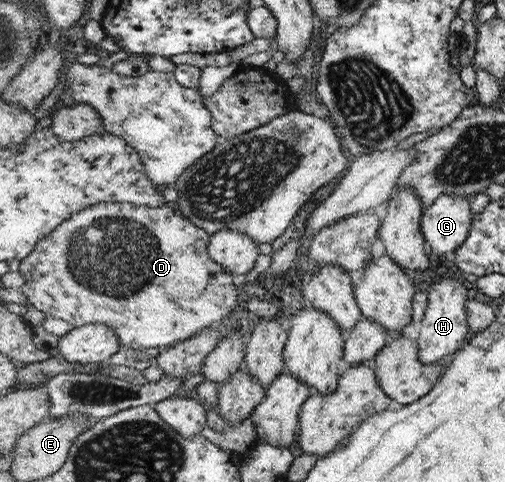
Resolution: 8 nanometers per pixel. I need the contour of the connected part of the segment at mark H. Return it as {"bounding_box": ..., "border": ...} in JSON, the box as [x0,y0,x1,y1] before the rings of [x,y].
{"bounding_box":[417,276,471,364],"border":[[[444,276],[432,282],[425,294],[427,295],[427,307],[420,320],[421,330],[417,339],[418,356],[421,363],[432,364],[444,358],[446,354],[454,353],[460,346],[460,342],[468,336],[468,330],[471,329],[466,326],[466,300],[468,300],[466,294],[468,292],[457,278]]]}

